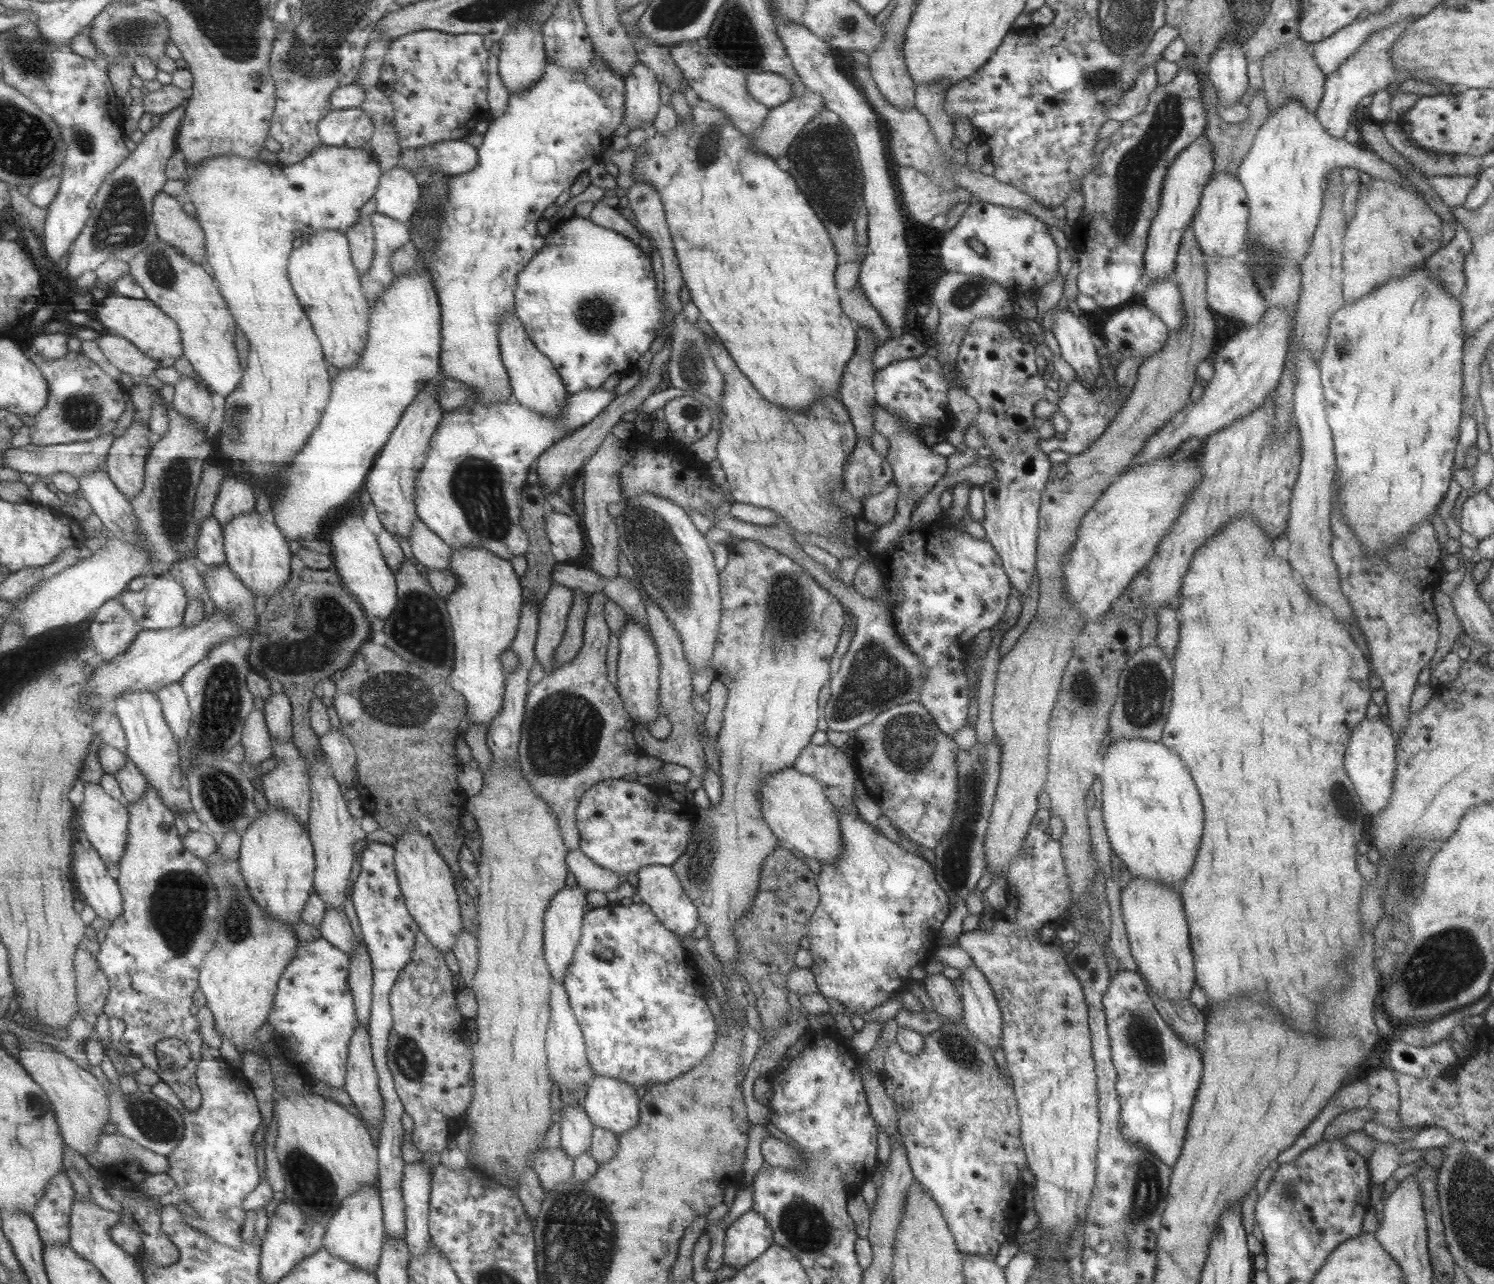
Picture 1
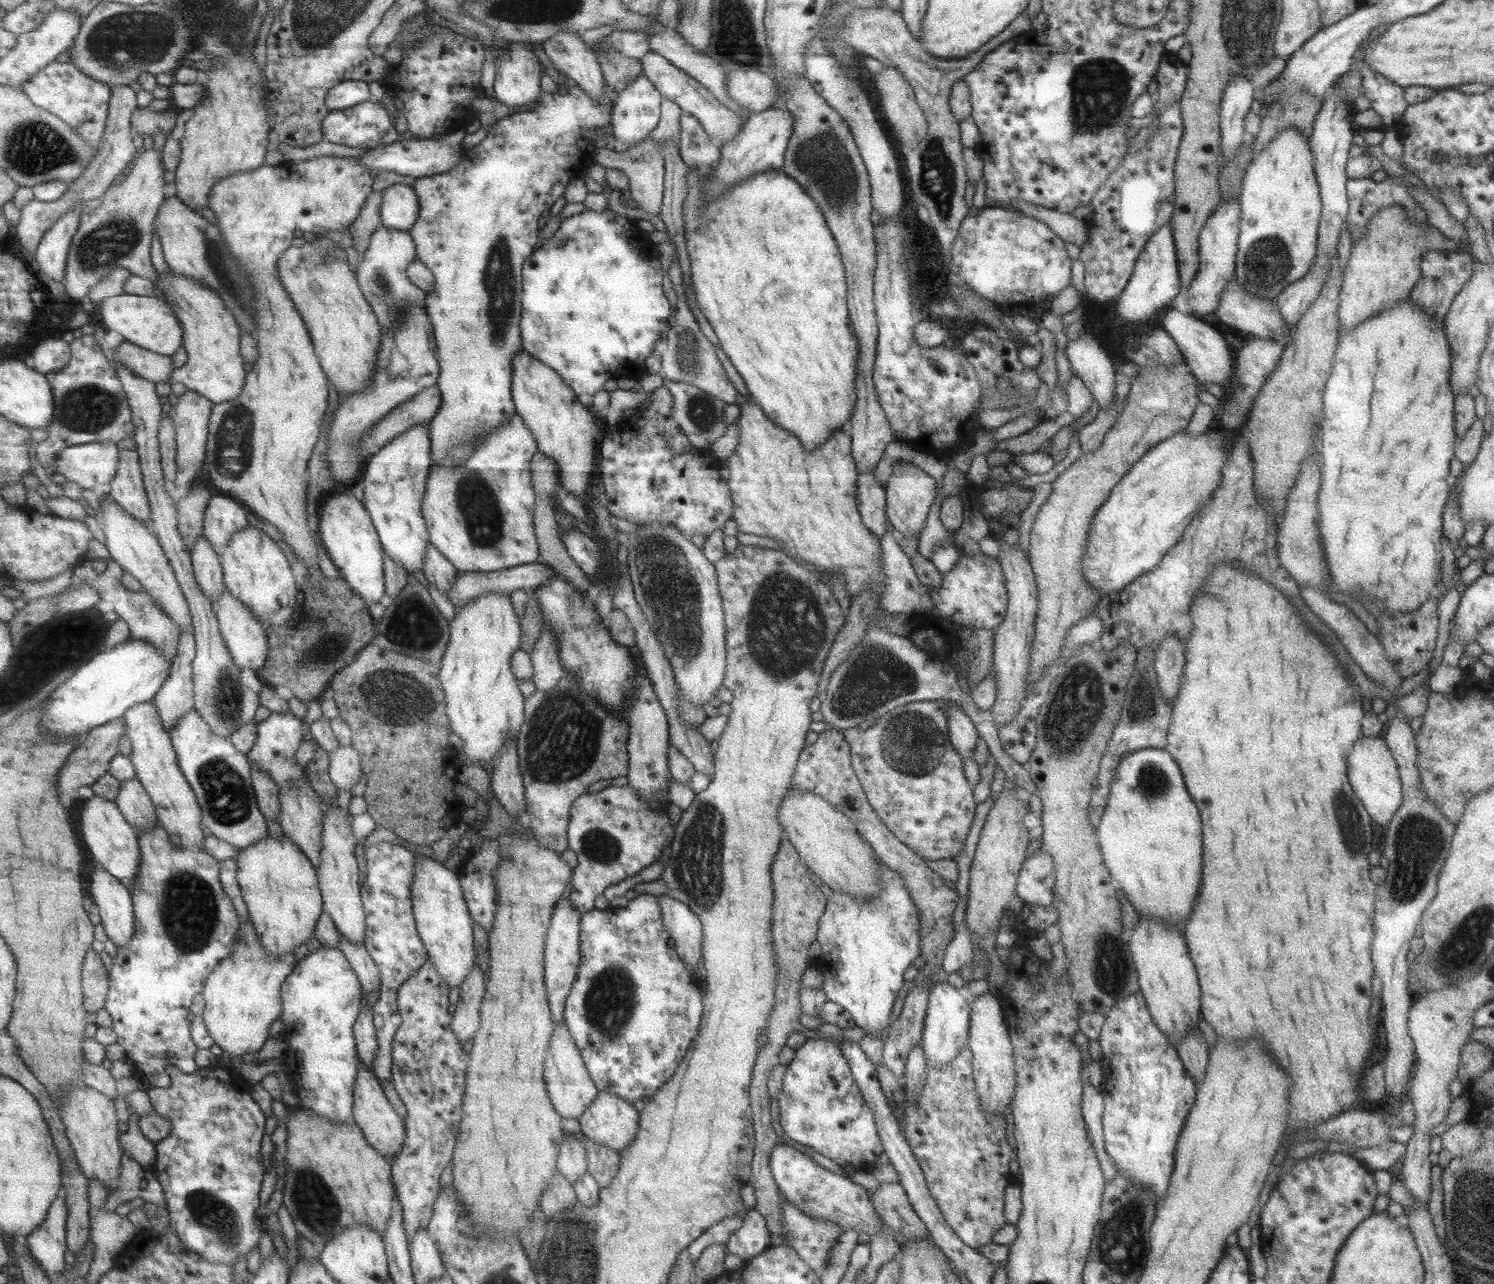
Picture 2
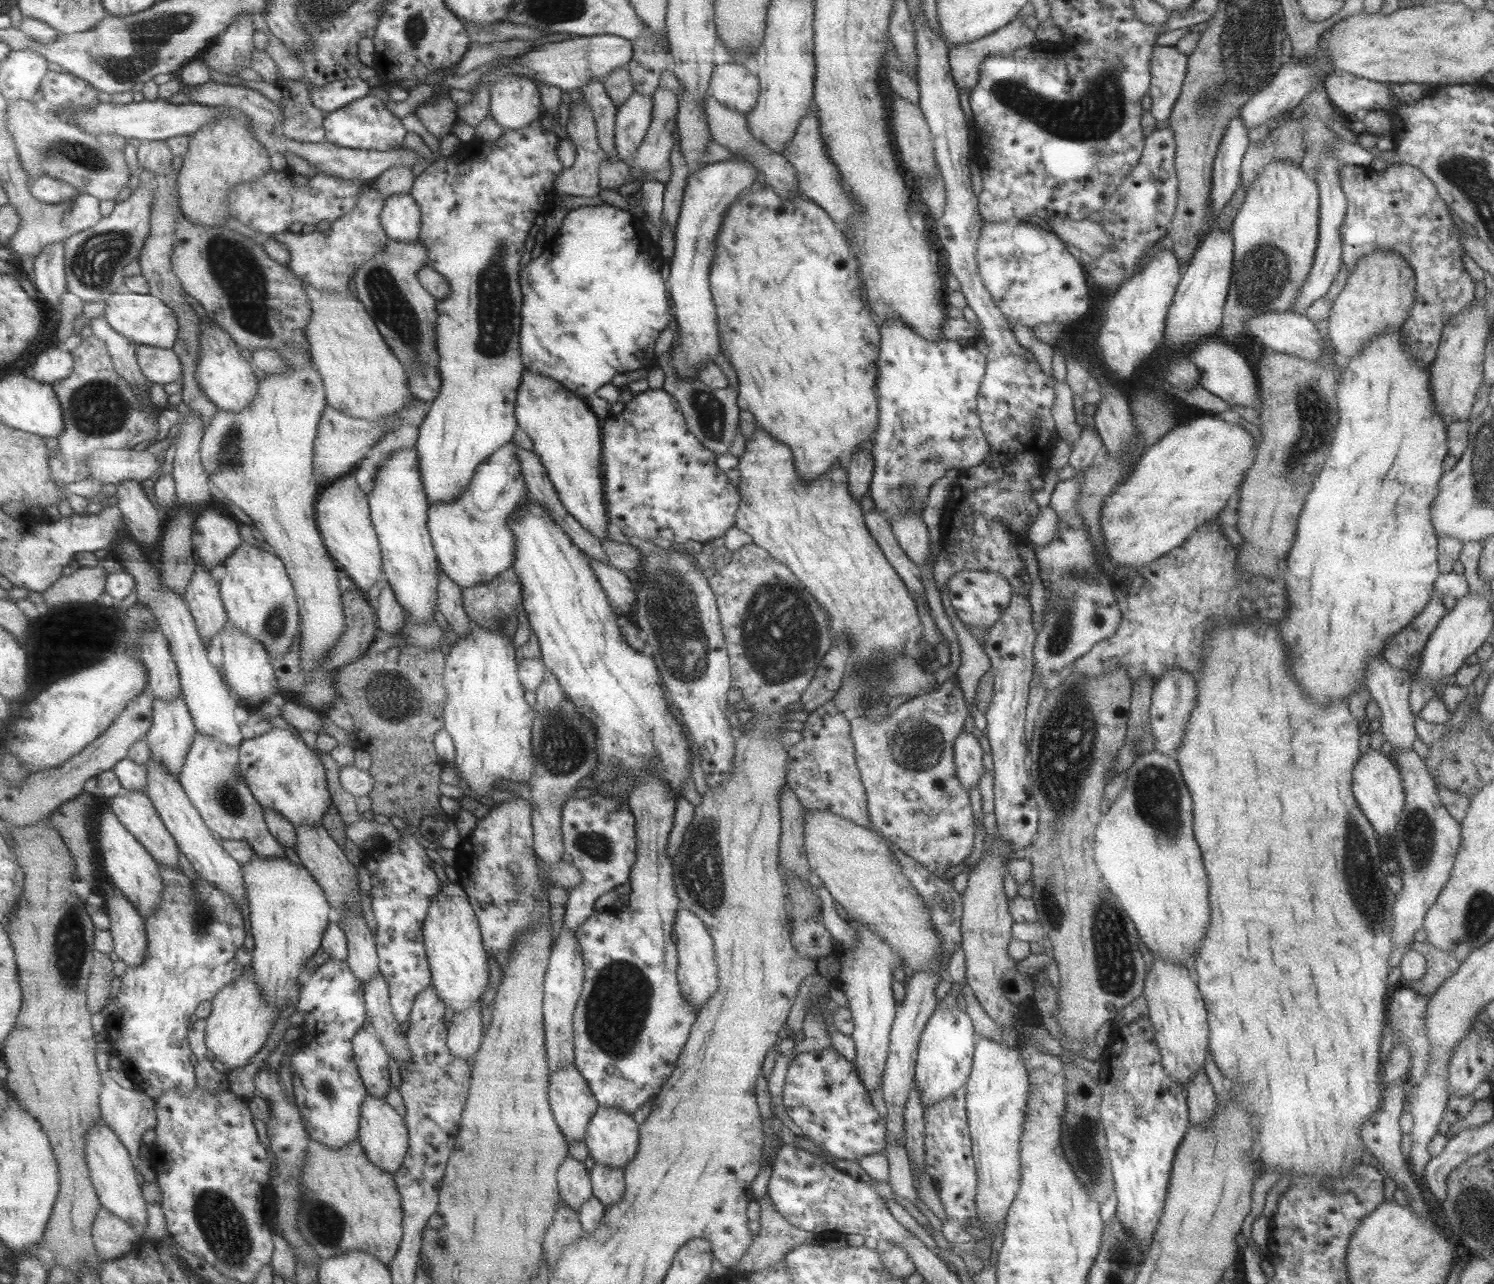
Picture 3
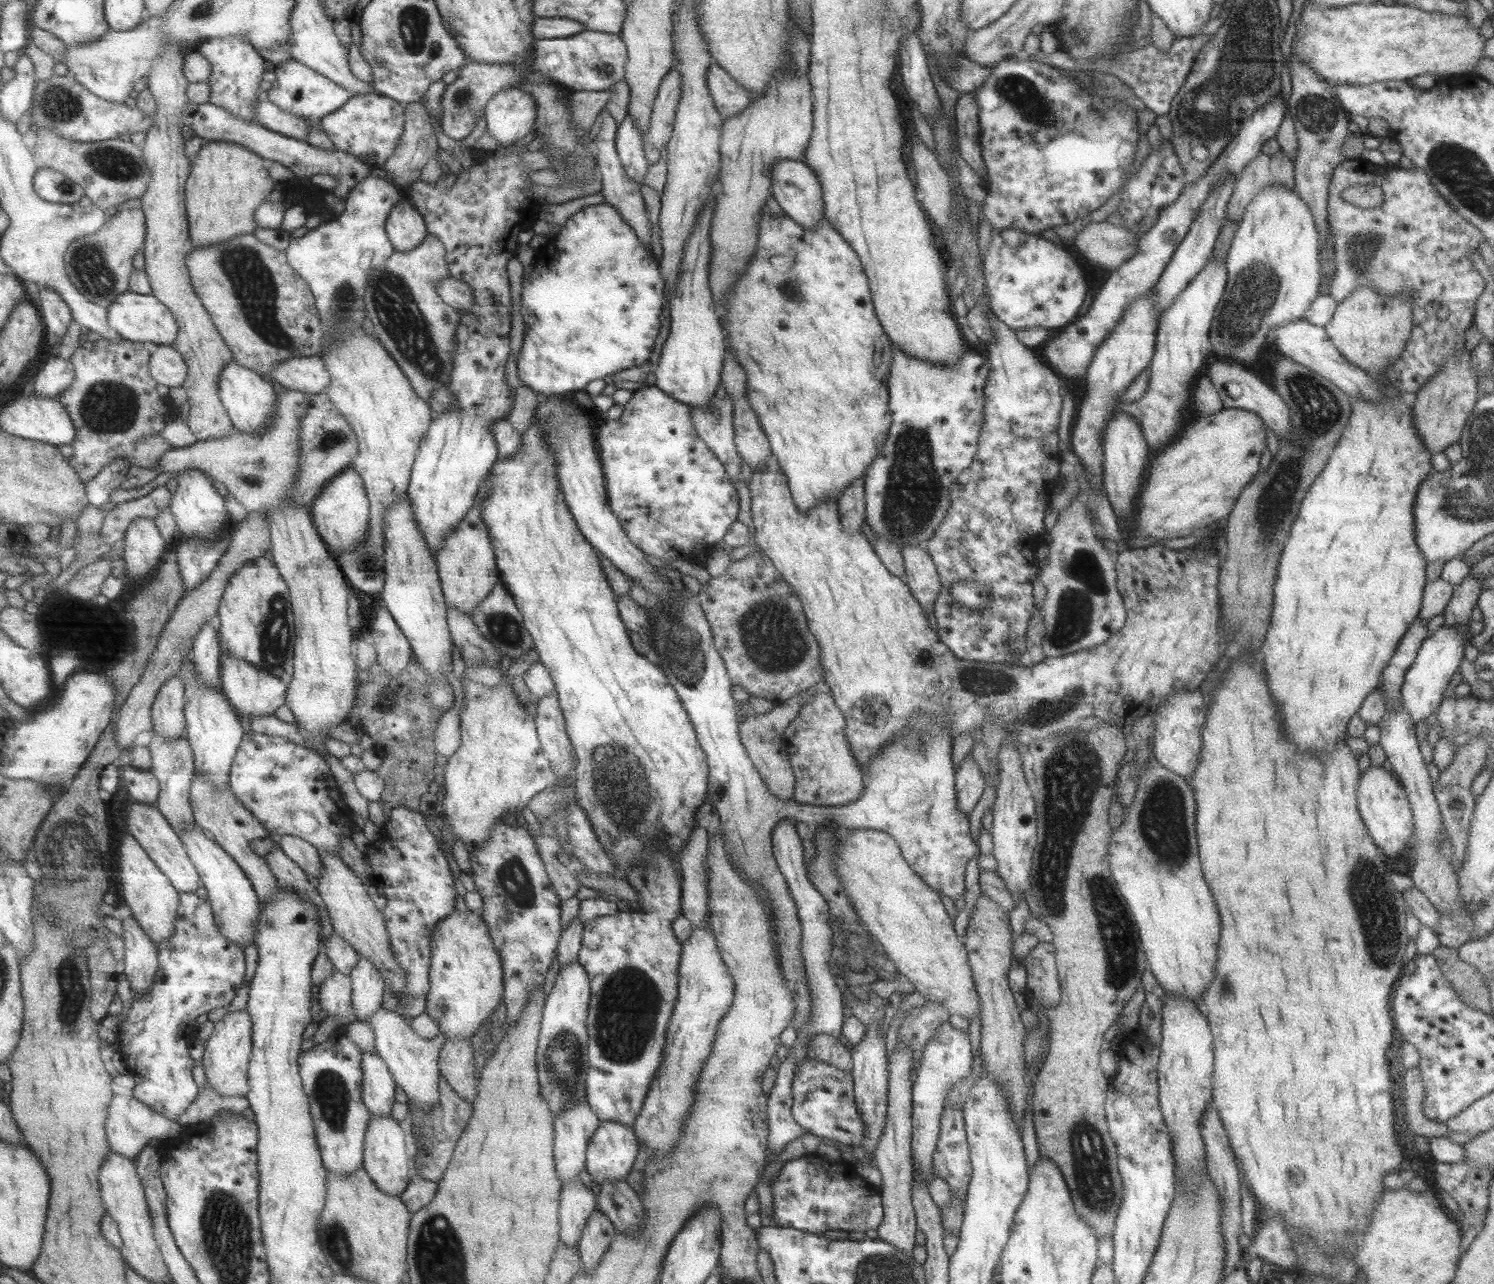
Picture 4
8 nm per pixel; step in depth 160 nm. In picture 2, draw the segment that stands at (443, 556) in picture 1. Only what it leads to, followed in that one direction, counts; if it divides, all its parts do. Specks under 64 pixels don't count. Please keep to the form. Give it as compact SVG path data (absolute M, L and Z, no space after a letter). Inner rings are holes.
M427 543L425 554L422 573L429 584L445 595L456 579L457 570L431 543Z

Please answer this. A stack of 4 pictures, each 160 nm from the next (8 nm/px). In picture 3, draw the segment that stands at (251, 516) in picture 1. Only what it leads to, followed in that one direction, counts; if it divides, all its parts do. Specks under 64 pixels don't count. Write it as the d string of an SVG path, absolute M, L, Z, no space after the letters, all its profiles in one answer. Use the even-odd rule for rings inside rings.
M243 544L226 560L224 566L226 574L220 582L220 593L226 605L228 620L235 625L235 628L245 632L253 640L258 640L269 653L270 660L285 655L297 634L298 605L292 581L282 560L279 560L279 557L269 549L259 549Z

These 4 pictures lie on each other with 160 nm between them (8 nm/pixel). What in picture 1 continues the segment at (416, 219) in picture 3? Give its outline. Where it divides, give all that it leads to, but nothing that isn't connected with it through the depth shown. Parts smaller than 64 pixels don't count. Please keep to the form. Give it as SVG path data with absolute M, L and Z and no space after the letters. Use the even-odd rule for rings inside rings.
M401 165L381 173L374 193L375 212L388 216L402 223L408 223L420 204L420 186L413 173Z

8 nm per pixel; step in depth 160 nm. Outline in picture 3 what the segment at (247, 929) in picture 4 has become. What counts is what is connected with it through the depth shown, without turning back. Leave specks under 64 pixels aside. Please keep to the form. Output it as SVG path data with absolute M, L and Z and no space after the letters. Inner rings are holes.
M150 758L147 766L149 767L150 782L146 787L147 794L154 801L154 805L158 808L162 819L175 840L178 840L180 850L191 862L199 877L203 878L203 881L211 882L211 885L215 886L215 888L229 893L241 908L243 901L247 901L247 884L245 877L243 877L243 864L227 852L223 840L206 825L202 813L191 802L190 796L187 794L186 789L183 788L179 778L170 774L154 758Z

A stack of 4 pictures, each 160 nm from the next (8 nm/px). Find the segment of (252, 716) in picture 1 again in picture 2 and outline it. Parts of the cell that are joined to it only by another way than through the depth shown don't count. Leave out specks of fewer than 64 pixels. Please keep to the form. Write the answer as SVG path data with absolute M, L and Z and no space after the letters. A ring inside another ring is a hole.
M251 764L251 768L250 777L259 812L265 820L274 820L278 823L280 821L279 788L266 772L258 769L258 766Z

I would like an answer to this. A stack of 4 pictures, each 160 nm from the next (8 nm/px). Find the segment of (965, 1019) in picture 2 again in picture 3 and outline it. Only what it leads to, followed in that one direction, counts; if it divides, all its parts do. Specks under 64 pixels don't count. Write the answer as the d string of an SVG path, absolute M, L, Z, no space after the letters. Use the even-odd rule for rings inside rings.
M957 1006L951 1009L935 1008L922 1030L914 1066L914 1086L923 1111L928 1104L935 1104L947 1098L964 1086L970 1073L976 1041L971 1020L966 1013L961 1012Z

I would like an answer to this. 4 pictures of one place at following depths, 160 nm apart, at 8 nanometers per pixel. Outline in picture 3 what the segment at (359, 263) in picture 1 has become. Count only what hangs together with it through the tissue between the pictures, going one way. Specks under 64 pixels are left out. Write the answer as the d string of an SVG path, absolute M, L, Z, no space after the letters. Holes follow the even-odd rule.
M393 165L381 172L372 183L381 200L385 200L392 195L409 194L413 181L414 176L409 165Z

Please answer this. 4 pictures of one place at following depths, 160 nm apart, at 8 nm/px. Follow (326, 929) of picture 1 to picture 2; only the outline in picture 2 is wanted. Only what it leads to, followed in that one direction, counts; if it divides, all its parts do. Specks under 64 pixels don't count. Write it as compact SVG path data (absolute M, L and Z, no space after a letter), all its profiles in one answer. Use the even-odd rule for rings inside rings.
M339 935L339 952L349 961L355 976L359 979L363 994L369 994L379 988L380 974L375 963L369 957L363 945L349 943Z

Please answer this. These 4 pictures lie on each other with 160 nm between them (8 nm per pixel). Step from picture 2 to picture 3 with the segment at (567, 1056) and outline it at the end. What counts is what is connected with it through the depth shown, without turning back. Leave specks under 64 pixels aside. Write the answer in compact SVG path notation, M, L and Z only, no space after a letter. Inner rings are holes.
M572 1064L560 1066L555 1072L548 1075L548 1103L556 1124L565 1142L584 1140L587 1123L597 1110L596 1098L587 1086L586 1080Z

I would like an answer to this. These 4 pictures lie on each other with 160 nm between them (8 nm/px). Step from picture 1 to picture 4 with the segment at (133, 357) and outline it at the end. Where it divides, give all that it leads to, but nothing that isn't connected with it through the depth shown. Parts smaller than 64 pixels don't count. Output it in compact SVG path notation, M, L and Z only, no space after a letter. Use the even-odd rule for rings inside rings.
M159 345L152 354L150 367L154 379L168 388L183 387L189 378L186 357L173 345Z

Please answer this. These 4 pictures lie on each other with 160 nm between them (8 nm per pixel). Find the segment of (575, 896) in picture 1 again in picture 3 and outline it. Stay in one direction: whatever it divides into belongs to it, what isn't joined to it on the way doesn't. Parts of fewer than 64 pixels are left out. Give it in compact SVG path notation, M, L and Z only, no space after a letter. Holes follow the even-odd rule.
M561 928L555 943L551 944L543 983L543 1042L549 1074L555 1072L560 1066L574 1063L574 1030L573 1025L571 1025L571 1015L573 1015L575 1003L581 994L583 981L584 962L575 934L570 930Z

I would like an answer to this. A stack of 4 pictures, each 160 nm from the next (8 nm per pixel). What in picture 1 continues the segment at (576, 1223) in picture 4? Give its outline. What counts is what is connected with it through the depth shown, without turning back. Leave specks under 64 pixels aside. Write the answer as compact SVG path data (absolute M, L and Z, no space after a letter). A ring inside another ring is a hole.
M562 1103L559 1146L569 1159L578 1158L591 1144L592 1124L581 1105L573 1107Z

